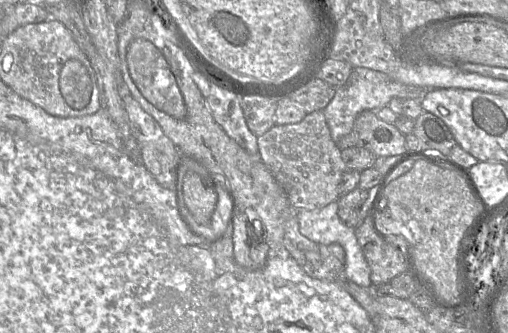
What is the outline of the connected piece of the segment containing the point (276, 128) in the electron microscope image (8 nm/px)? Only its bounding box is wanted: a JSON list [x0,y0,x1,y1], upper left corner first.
[257,110,346,209]

